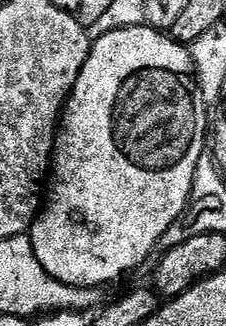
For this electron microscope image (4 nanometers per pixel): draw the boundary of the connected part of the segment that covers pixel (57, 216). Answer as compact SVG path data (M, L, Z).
M143 25L134 28L122 28L110 32L101 39L95 40L92 52L88 55L86 65L74 85L72 95L62 112L56 133L56 148L52 151L50 168L50 190L46 202L30 228L30 238L42 269L58 281L71 287L99 287L112 283L123 275L131 273L148 259L148 254L163 240L166 229L181 215L192 198L192 186L198 169L198 161L206 153L204 142L210 139L210 107L207 107L204 88L196 76L196 62L192 59L191 50L183 43L177 43L171 34L155 31L153 27Z

